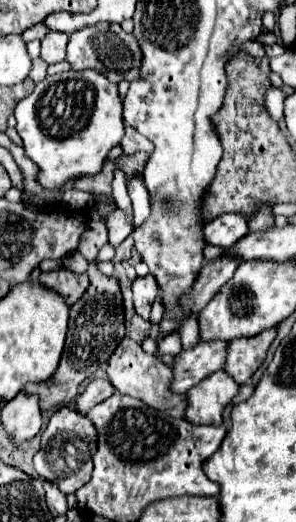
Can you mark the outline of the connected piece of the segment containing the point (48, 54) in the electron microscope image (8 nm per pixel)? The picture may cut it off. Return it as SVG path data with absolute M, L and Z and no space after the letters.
M48 32L42 38L42 52L40 58L48 64L58 64L66 60L66 42L68 42L68 34L62 32Z

